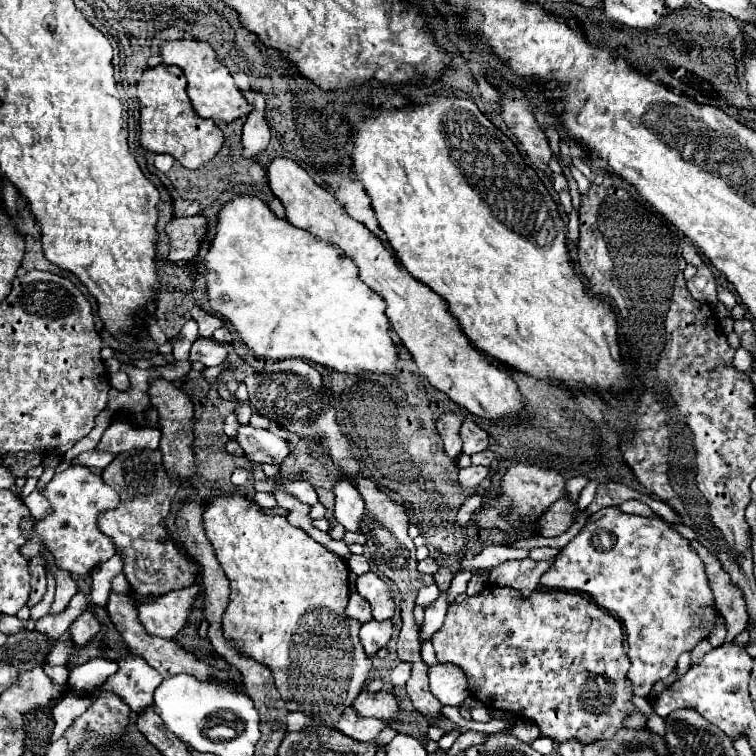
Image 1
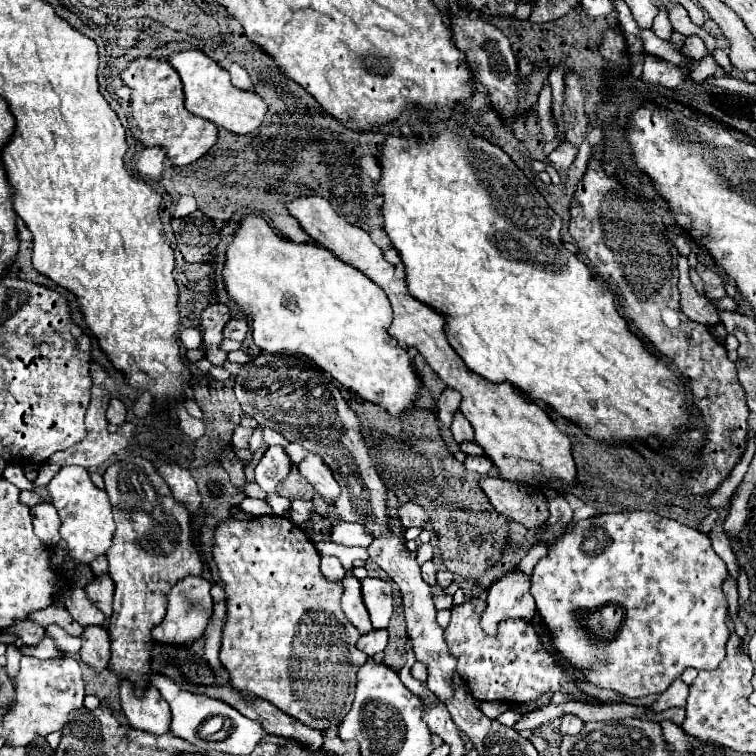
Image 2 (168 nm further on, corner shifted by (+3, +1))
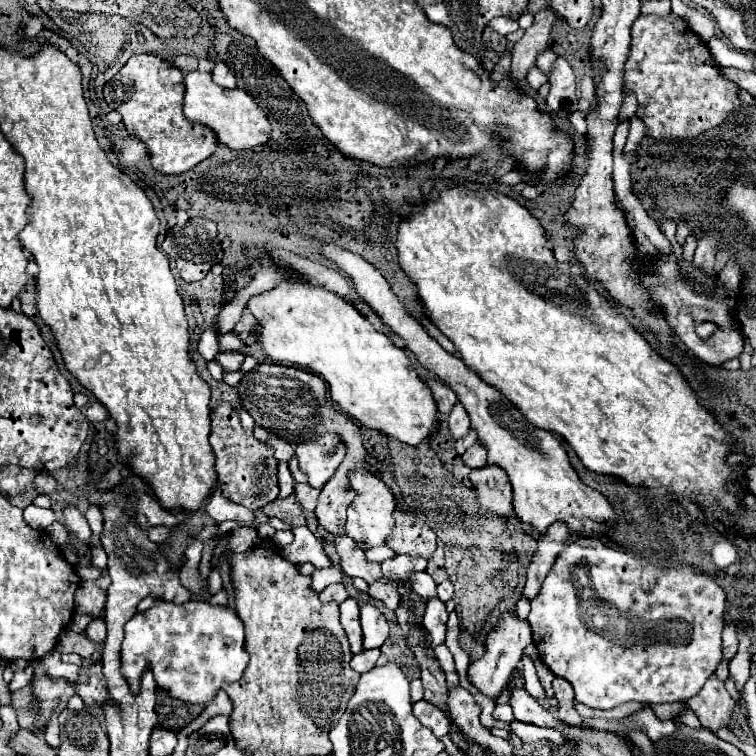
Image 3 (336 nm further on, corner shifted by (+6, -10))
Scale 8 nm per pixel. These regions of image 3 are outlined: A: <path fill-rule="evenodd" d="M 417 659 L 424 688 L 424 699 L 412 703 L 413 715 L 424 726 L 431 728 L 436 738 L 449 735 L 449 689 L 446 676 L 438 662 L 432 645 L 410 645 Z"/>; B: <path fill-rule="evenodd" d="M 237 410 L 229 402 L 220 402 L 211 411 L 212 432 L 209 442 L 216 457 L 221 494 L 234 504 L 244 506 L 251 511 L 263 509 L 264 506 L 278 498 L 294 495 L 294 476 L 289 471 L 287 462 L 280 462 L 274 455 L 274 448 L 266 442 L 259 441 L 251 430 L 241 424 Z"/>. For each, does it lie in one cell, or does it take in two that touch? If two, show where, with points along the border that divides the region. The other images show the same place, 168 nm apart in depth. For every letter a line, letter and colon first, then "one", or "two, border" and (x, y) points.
A: two, border (423, 699), (436, 705), (447, 715)
B: two, border (279, 461), (277, 464), (278, 496)

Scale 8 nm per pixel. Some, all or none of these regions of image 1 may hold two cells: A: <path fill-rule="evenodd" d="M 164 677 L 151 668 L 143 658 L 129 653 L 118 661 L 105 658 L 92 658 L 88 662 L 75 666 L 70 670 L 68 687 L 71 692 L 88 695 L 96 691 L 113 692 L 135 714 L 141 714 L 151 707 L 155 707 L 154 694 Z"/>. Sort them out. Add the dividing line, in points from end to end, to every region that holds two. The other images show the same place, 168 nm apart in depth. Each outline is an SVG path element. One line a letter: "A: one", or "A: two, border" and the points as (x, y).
A: two, border (118, 661), (117, 671), (98, 690)

